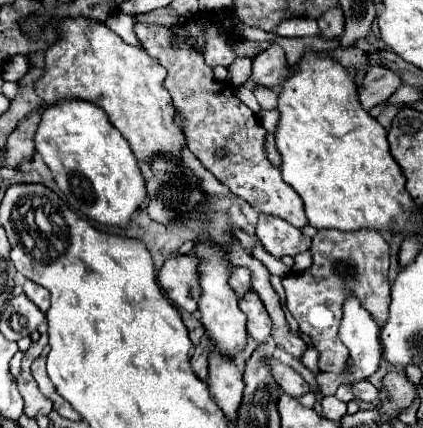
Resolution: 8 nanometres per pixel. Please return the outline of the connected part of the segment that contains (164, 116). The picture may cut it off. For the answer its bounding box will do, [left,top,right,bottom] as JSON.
[38,19,186,163]

